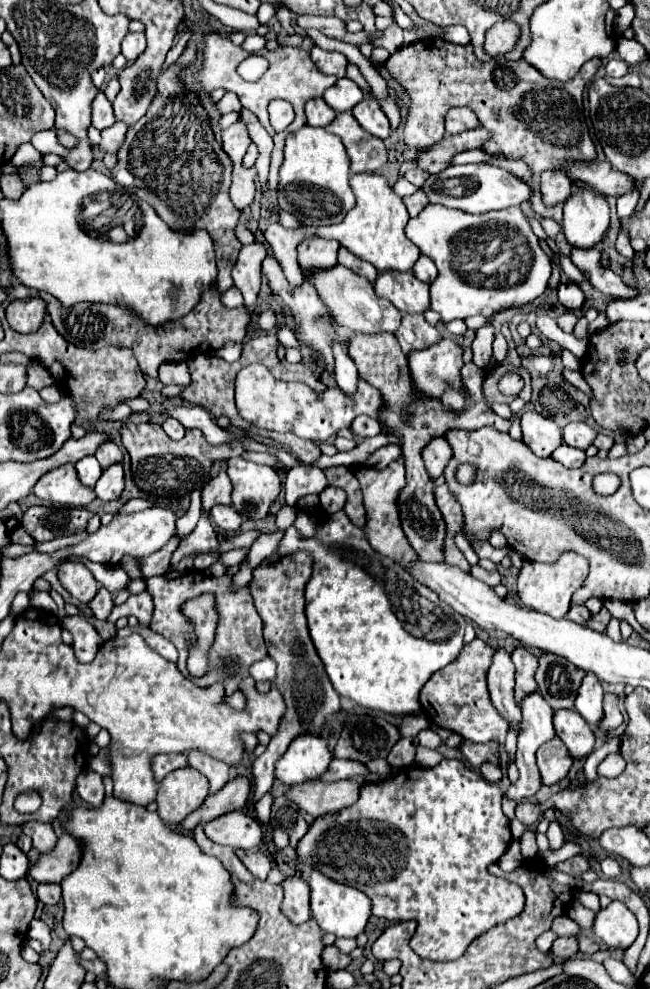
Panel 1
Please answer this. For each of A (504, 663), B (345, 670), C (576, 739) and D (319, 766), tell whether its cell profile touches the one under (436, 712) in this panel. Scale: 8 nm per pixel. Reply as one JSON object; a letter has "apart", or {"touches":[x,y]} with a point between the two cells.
{"A":{"touches":[489,694]},"B":{"touches":[434,672]},"C":"apart","D":"apart"}

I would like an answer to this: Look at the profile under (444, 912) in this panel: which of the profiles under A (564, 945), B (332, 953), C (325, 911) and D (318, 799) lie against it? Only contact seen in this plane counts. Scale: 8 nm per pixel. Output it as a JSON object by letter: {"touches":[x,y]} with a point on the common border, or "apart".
{"A":"apart","B":"apart","C":{"touches":[346,884]},"D":{"touches":[346,806]}}

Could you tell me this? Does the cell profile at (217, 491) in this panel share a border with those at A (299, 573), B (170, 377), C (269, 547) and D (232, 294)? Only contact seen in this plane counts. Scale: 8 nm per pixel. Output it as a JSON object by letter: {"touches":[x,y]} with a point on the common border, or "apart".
{"A":"apart","B":"apart","C":"apart","D":"apart"}

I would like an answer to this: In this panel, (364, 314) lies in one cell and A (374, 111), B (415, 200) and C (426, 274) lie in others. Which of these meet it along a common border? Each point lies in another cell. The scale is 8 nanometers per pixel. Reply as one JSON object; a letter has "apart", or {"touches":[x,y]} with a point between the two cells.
{"A":"apart","B":"apart","C":"apart"}

